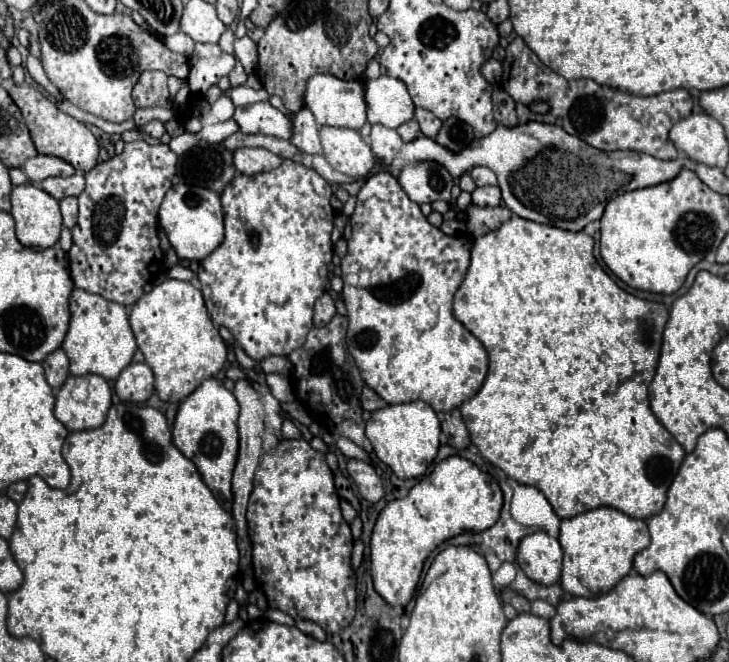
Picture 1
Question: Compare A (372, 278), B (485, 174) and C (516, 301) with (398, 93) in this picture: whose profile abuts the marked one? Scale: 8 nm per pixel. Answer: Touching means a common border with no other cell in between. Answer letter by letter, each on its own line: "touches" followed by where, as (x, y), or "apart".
A: apart
B: apart
C: apart

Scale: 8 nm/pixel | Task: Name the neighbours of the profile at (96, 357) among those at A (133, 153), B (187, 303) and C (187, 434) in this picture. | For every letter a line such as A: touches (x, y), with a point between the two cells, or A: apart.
A: touches (103, 297)
B: touches (131, 329)
C: apart

